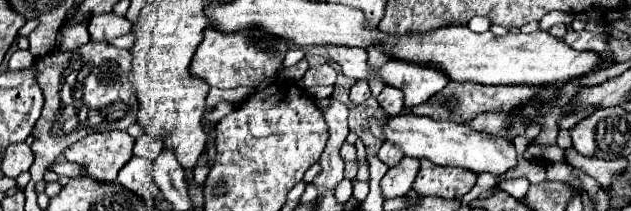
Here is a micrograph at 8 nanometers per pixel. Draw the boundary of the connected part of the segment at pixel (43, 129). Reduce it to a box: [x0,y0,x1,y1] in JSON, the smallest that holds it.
[29,43,139,187]

